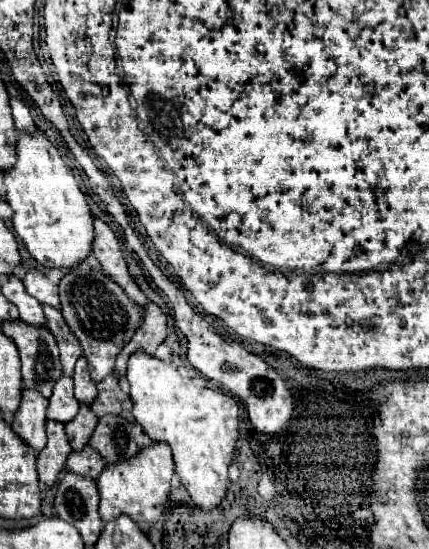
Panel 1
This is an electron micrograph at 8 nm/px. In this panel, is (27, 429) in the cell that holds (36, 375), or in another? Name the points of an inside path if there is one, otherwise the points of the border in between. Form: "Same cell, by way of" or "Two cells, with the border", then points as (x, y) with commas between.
Two cells, with the border (22, 387), (35, 389), (37, 392), (40, 392), (40, 395), (43, 395), (45, 398), (49, 399)

